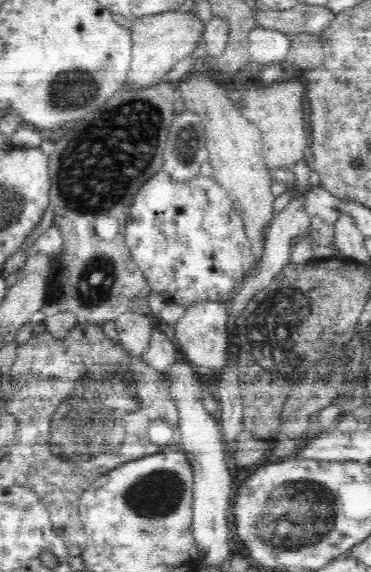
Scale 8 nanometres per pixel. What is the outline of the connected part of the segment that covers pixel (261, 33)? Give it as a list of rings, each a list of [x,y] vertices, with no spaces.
[[[254,28],[249,33],[249,54],[253,67],[290,58],[292,37],[268,28]]]

